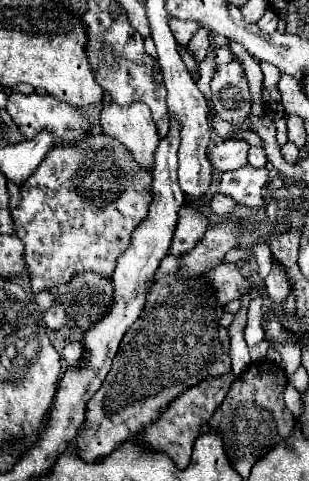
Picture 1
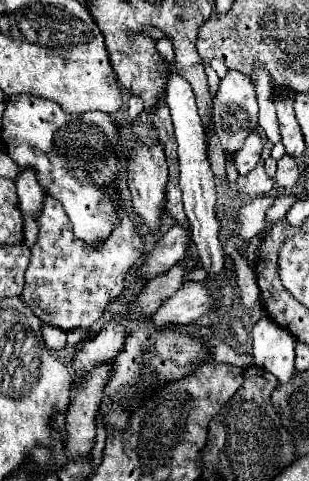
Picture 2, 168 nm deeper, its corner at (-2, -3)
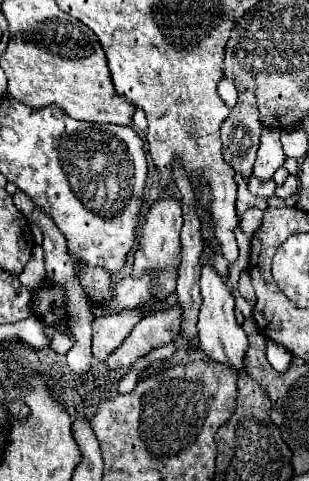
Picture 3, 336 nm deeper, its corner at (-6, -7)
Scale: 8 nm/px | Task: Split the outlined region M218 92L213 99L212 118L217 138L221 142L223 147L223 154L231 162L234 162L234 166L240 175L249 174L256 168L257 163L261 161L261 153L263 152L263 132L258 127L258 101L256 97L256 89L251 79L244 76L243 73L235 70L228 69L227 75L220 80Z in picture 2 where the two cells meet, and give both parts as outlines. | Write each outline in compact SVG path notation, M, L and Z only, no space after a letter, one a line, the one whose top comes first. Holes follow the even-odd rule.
M228 69L227 75L220 80L218 92L213 99L212 118L217 138L223 147L223 154L234 162L236 152L243 149L244 141L258 127L258 101L256 89L251 79L243 73Z
M256 129L245 139L243 149L236 152L234 166L240 175L249 174L261 161L263 152L263 132Z

